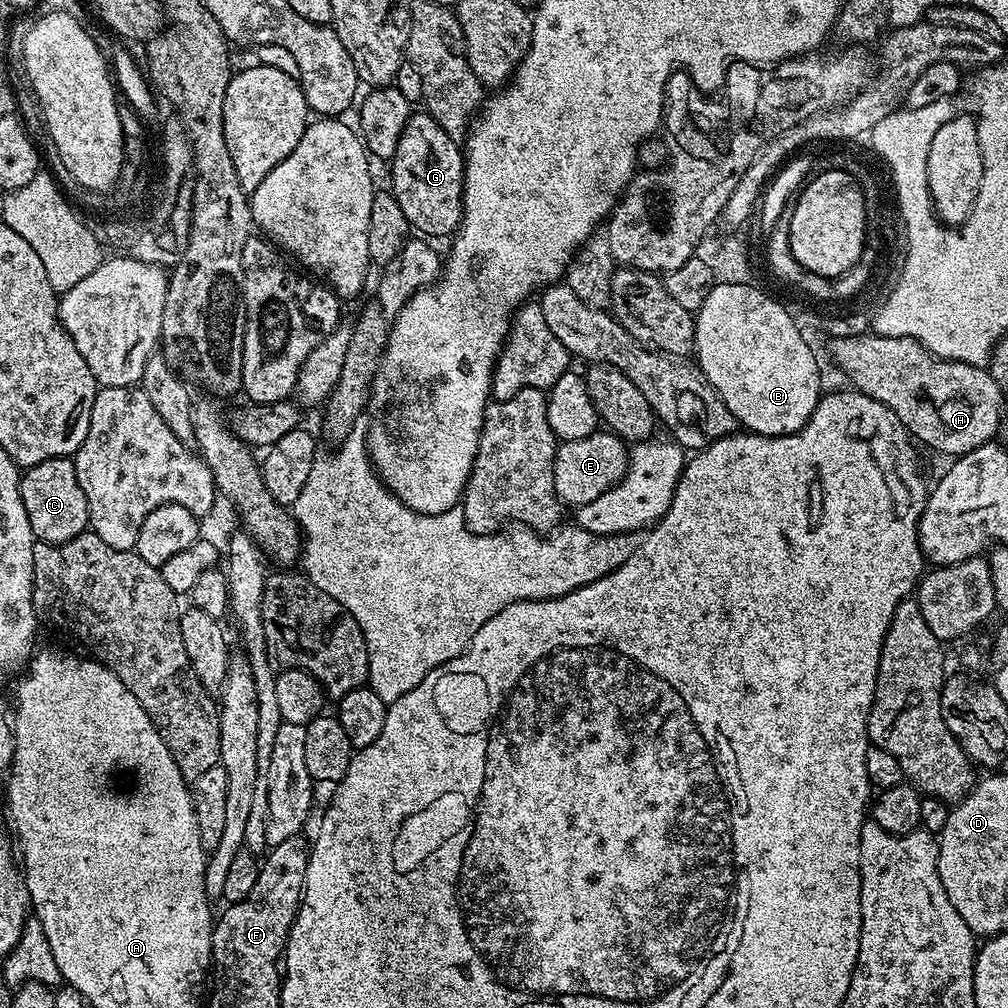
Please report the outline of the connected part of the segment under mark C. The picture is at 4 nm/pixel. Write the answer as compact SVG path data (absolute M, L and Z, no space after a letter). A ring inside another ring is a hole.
M67 456L38 462L33 468L23 469L20 477L22 506L26 506L26 518L30 518L33 537L45 544L70 542L88 528L86 494L78 486L75 463Z

